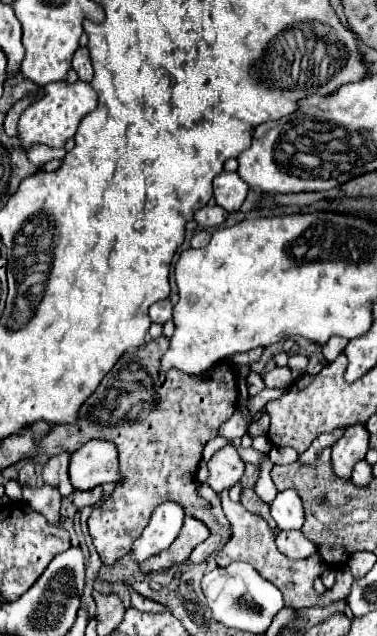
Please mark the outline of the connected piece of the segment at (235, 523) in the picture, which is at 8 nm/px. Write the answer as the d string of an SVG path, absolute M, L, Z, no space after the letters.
M227 490L221 494L221 506L223 506L223 512L227 516L227 520L231 522L231 540L217 552L217 564L219 566L229 566L231 560L243 560L247 564L251 564L263 578L267 578L269 582L273 582L281 592L283 592L283 600L285 600L285 606L289 608L309 608L309 606L327 606L329 602L335 602L335 600L341 600L347 596L349 592L349 584L351 580L341 580L341 590L339 594L325 594L325 596L317 596L315 590L313 590L313 582L315 578L319 578L323 574L323 570L327 568L327 564L321 560L319 554L313 554L309 558L303 558L303 560L291 560L287 558L285 554L279 552L277 544L275 544L275 538L277 534L269 528L269 524L261 518L261 516L255 516L251 512L247 512L239 502L231 502L229 496L227 496Z

